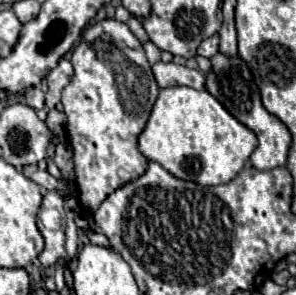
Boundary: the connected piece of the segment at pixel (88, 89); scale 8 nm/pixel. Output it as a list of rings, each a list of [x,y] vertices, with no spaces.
[[[104,18],[90,24],[82,32],[82,40],[74,48],[70,60],[74,64],[74,76],[62,92],[66,132],[74,152],[74,172],[76,186],[80,192],[80,204],[86,212],[94,212],[108,194],[144,174],[146,158],[138,152],[138,134],[148,122],[150,110],[158,98],[160,88],[152,76],[142,44],[124,22],[118,22],[114,18]]]

